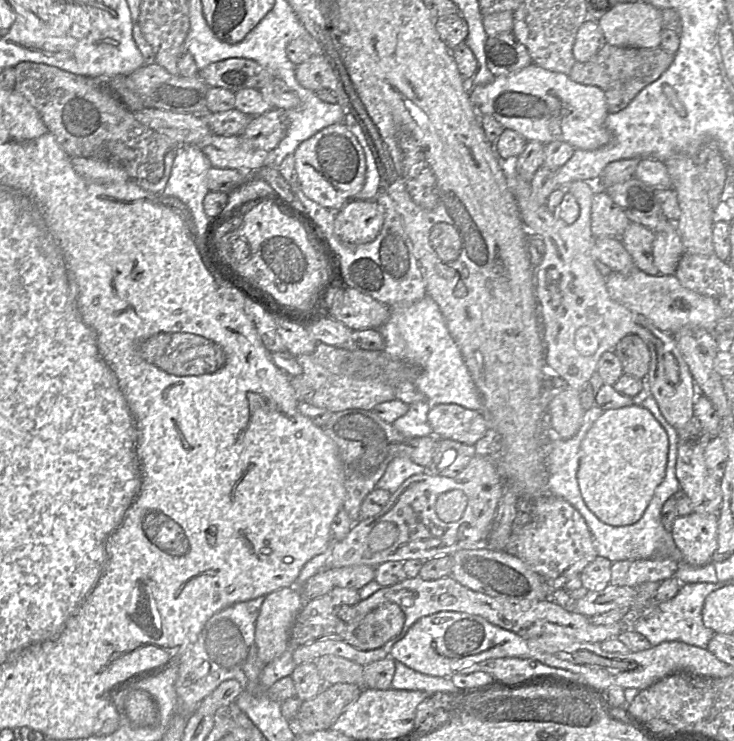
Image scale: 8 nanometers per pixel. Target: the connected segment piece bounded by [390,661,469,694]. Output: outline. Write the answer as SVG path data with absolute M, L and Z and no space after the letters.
M395 661L395 674L391 683L393 690L421 691L430 693L438 691L445 694L466 693L469 688L457 688L449 677L436 677L419 673Z

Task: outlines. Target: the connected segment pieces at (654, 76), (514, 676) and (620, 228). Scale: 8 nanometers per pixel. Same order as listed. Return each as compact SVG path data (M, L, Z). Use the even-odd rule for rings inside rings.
M607 43L589 61L576 61L568 76L578 84L599 87L605 94L608 113L615 114L626 108L641 90L656 81L670 67L674 55L660 47L622 48Z
M523 658L488 659L457 671L461 675L468 675L474 672L486 672L495 681L523 681L539 678L568 682L573 679L585 681L584 677L578 673L551 667L534 659Z
M596 188L591 207L593 236L620 239L630 223L623 209L603 189Z

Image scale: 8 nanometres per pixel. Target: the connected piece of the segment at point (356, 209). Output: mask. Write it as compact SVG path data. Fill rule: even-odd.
M376 200L349 201L336 212L334 233L340 241L361 245L373 241L384 223L384 209Z

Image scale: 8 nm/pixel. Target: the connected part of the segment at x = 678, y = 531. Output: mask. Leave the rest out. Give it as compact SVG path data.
M691 512L677 516L671 528L672 538L681 552L682 561L694 566L703 566L711 562L717 549L718 513Z

